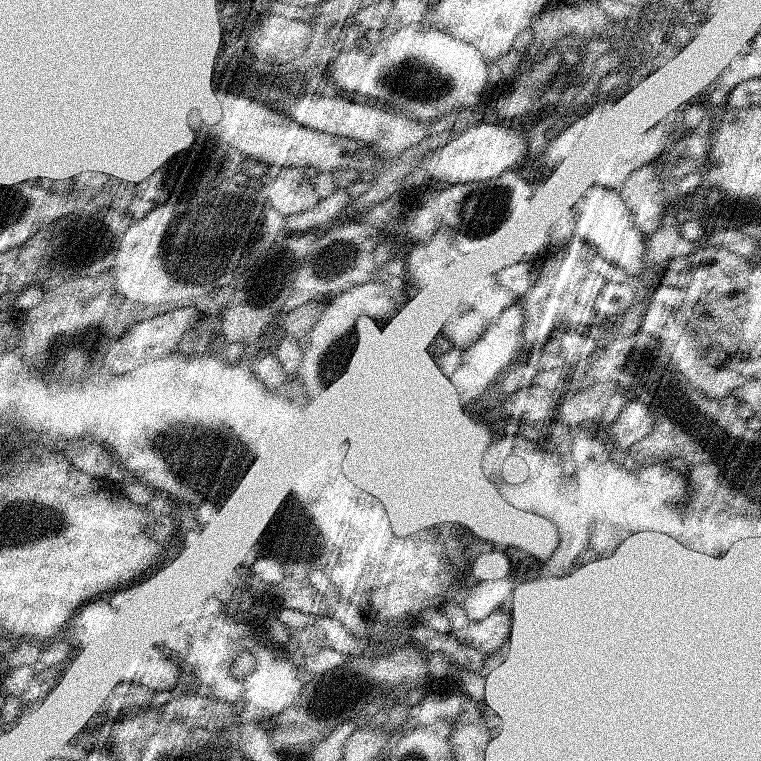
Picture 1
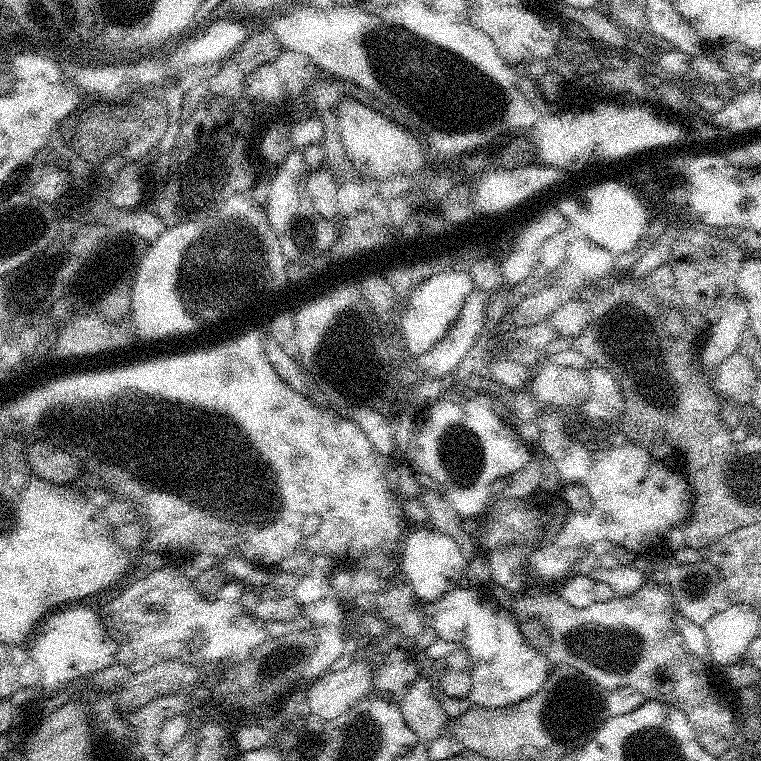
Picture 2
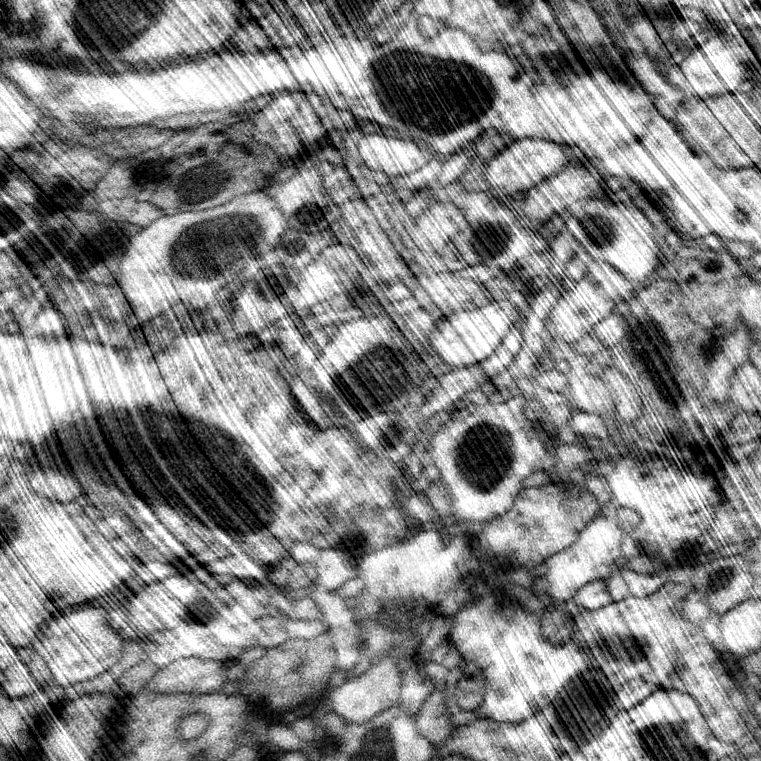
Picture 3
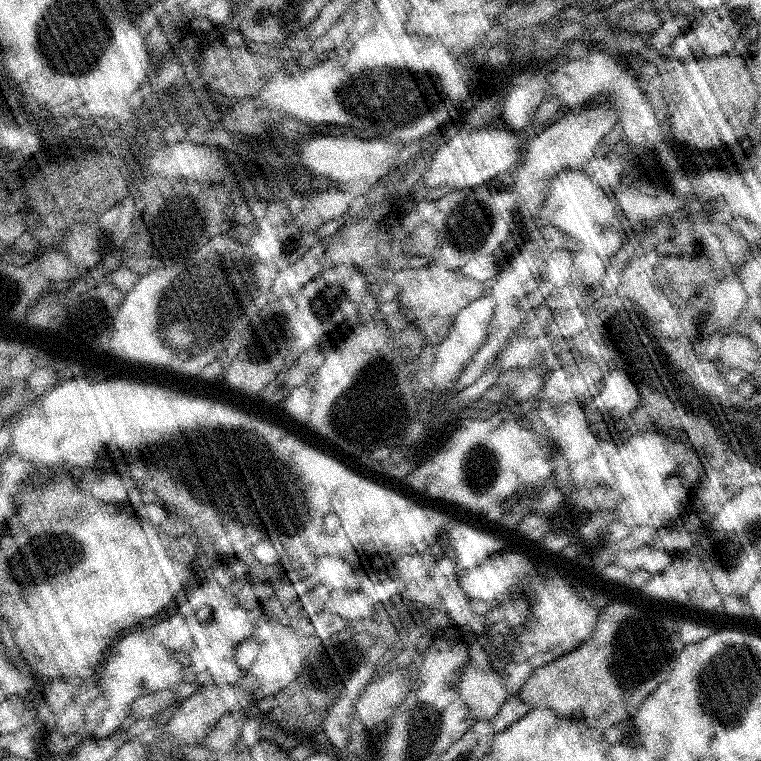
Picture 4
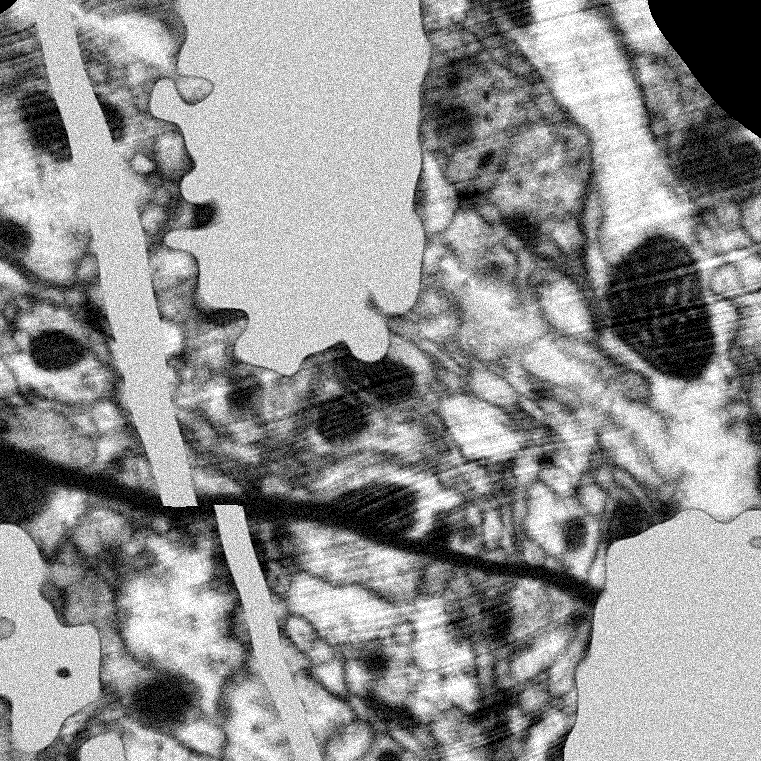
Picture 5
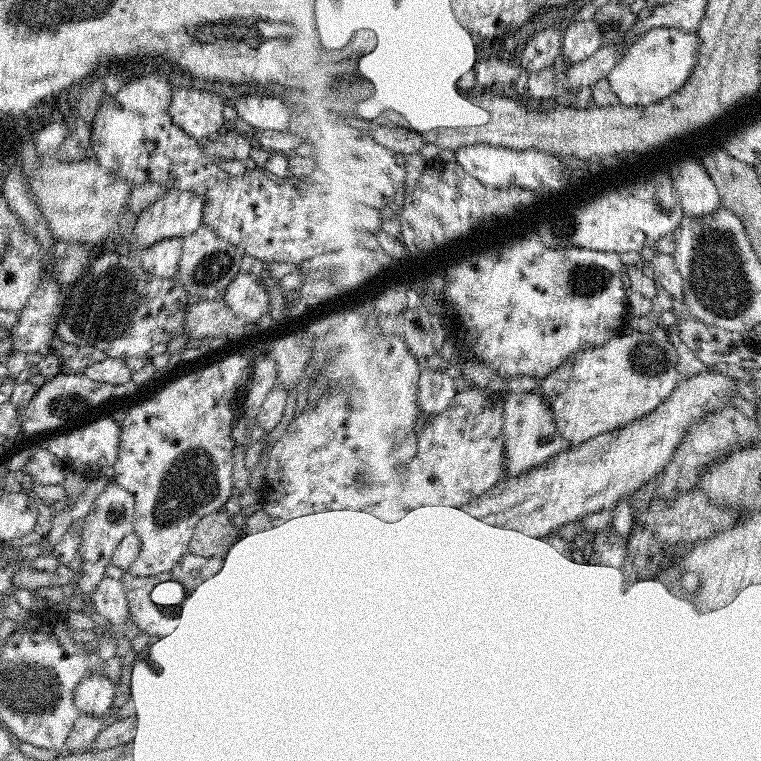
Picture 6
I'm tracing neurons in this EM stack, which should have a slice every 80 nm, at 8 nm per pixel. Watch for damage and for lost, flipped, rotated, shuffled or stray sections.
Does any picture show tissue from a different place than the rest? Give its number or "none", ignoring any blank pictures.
6

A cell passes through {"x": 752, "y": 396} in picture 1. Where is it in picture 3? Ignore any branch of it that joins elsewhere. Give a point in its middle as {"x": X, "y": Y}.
{"x": 750, "y": 390}

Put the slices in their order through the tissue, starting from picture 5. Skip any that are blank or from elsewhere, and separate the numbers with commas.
5, 3, 2, 4, 1

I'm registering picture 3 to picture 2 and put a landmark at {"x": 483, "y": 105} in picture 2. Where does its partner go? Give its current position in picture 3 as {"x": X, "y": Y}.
{"x": 469, "y": 99}

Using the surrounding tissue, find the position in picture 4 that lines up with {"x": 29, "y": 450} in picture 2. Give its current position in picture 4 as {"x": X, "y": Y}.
{"x": 76, "y": 485}

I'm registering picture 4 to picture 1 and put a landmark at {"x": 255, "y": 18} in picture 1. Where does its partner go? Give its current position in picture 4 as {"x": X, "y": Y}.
{"x": 226, "y": 56}

